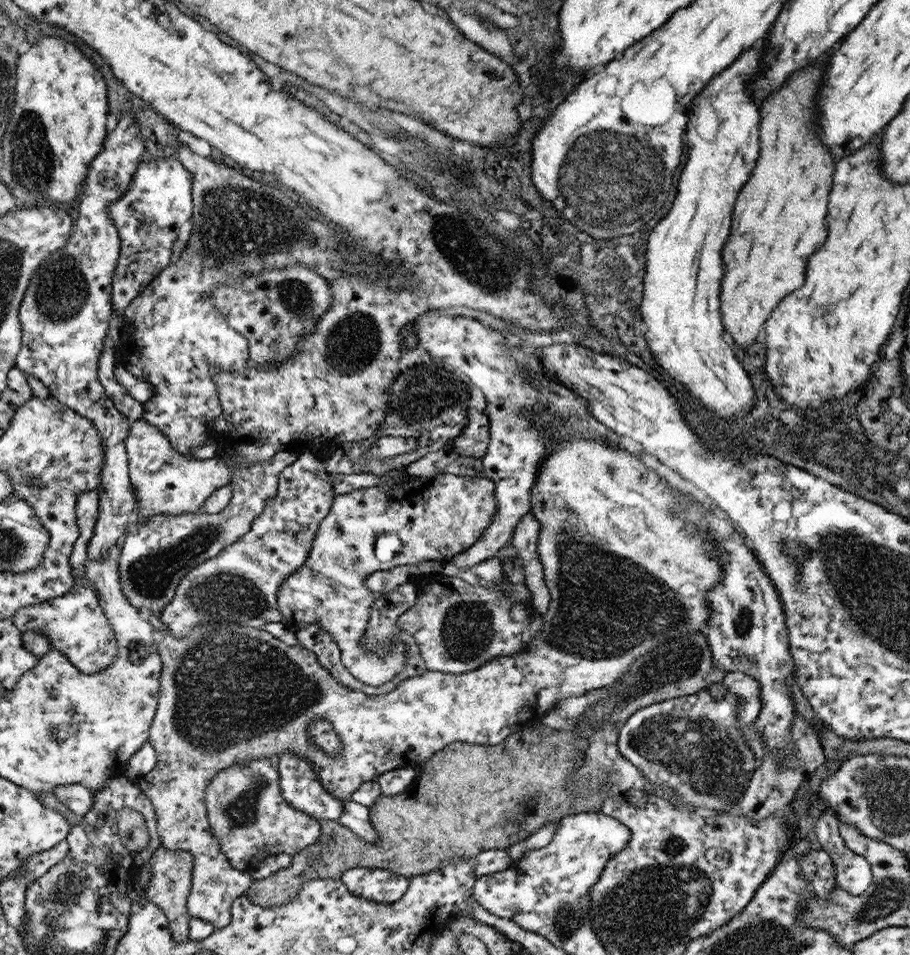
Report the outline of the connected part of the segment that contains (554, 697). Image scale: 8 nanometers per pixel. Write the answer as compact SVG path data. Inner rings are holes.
M542 408L538 412L536 410L532 411L534 411L532 417L535 420L535 426L539 426L547 434L553 432L552 437L556 439L554 446L552 446L552 452L550 454L546 452L546 460L542 460L538 480L532 488L530 504L530 511L534 513L534 517L542 525L540 538L538 538L538 553L540 553L540 563L542 563L545 583L550 593L550 604L548 605L548 612L543 615L542 631L522 651L518 651L514 655L496 657L474 670L458 675L447 672L426 671L420 676L411 676L399 685L394 684L394 689L390 692L381 695L369 695L341 685L329 669L322 667L318 657L313 652L300 646L290 647L284 644L283 640L278 640L270 632L266 632L265 628L257 629L238 623L227 626L220 623L202 623L202 625L194 627L194 630L190 631L188 636L182 636L181 638L177 638L172 631L166 631L166 633L158 635L157 644L160 648L164 670L161 671L160 678L160 702L157 704L152 730L149 731L149 743L157 749L158 762L153 771L140 776L135 781L136 786L146 794L155 808L157 832L161 837L163 848L190 852L196 858L196 867L193 869L193 888L188 895L187 917L204 919L204 921L214 925L216 930L228 927L232 922L234 900L248 891L254 880L250 871L241 872L233 868L232 862L222 853L221 845L218 843L215 834L210 830L205 805L206 787L208 787L208 783L213 782L214 776L220 771L234 765L253 762L254 759L264 759L266 757L278 759L286 753L296 753L296 755L302 756L306 761L312 763L312 767L314 767L314 771L316 771L316 775L322 781L326 791L334 797L338 797L338 799L349 800L353 792L357 791L362 783L369 780L374 781L377 776L390 772L390 770L406 767L415 768L420 764L424 764L432 754L446 748L446 745L453 742L462 741L482 746L494 746L504 742L511 734L518 733L521 730L528 731L531 729L532 724L541 723L541 719L554 708L554 704L558 704L558 700L584 696L586 692L596 690L596 688L610 687L644 653L664 642L669 642L670 639L704 630L705 624L708 623L708 617L710 617L710 608L706 604L706 591L710 591L718 581L722 581L724 568L720 564L720 552L716 548L716 542L706 538L702 532L698 532L693 520L686 518L688 511L690 511L687 506L694 502L692 495L674 487L666 478L660 476L656 470L648 468L644 464L646 456L626 450L626 448L621 447L620 443L616 446L614 444L608 446L602 440L588 440L586 436L577 433L569 432L568 435L563 435L562 433L565 433L566 430L551 422L550 412L542 410ZM677 498L681 498L682 512L676 512L676 508L674 508L673 502ZM320 718L326 718L337 730L342 744L345 745L342 747L342 754L326 756L326 753L320 747L317 745L315 747L314 743L308 739L308 735L306 735L308 724L314 722L314 720L320 720Z

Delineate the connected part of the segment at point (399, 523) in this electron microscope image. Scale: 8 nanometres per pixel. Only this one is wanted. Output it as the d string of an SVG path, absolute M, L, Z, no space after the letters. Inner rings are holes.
M438 472L436 476L432 477L413 477L408 484L402 484L396 488L378 485L336 496L329 515L321 522L314 536L309 559L281 584L277 604L284 618L283 623L295 632L308 628L312 624L320 624L326 632L333 634L341 648L341 660L345 667L358 680L367 685L377 687L395 681L406 663L404 643L395 643L390 653L385 656L378 656L378 653L362 649L360 644L370 618L370 608L375 600L372 596L373 591L367 585L367 580L374 572L380 572L392 566L420 564L426 561L446 562L453 559L454 556L468 550L478 539L482 538L486 527L490 525L490 521L494 520L496 509L498 505L495 500L494 481L488 478L458 476L448 472ZM390 532L398 534L403 547L392 560L383 563L382 560L378 560L378 540L382 540L382 534L390 534Z

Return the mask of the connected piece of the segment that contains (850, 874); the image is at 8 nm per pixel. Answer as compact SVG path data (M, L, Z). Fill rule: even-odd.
M826 809L816 821L816 838L821 850L831 856L838 887L851 895L860 896L872 883L871 867L864 856L854 853L841 838L840 825L838 815L832 809Z

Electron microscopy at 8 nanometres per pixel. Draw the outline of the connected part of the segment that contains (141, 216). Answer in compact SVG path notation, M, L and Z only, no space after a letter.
M173 155L142 162L137 168L132 186L126 195L109 206L109 215L120 230L121 256L113 279L113 312L124 316L124 309L153 281L169 264L172 246L176 243L180 227L192 216L192 173Z

